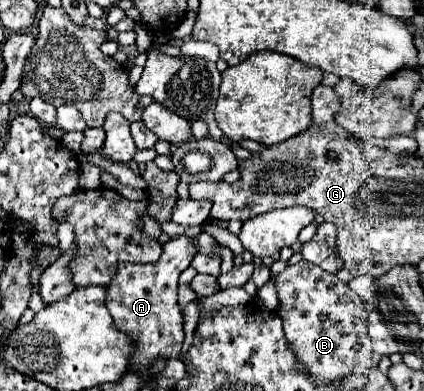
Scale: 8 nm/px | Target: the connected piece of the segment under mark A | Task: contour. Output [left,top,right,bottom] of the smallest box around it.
[106,235,198,375]

